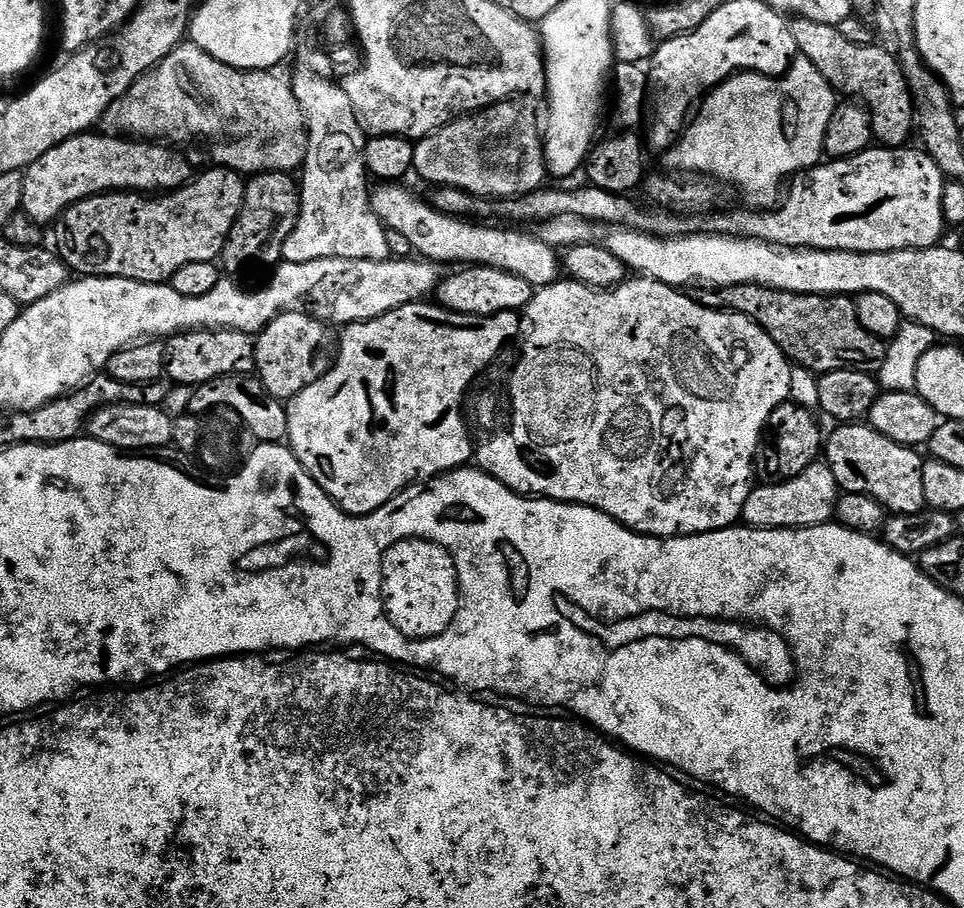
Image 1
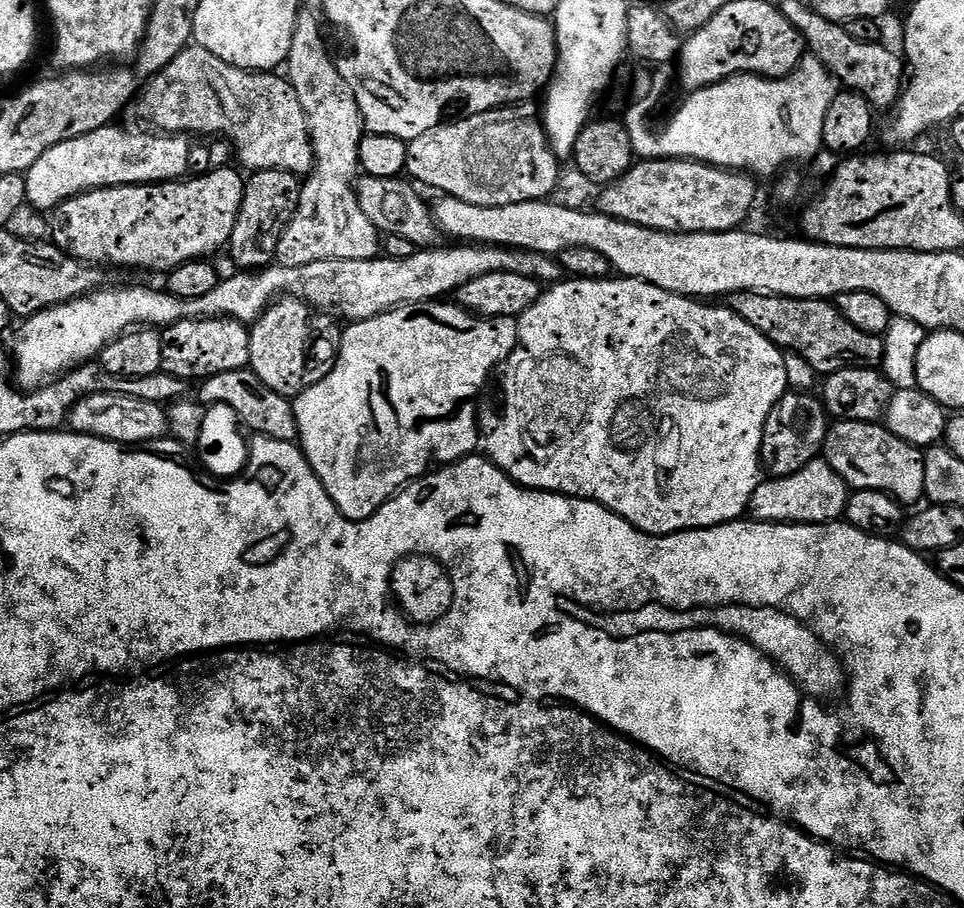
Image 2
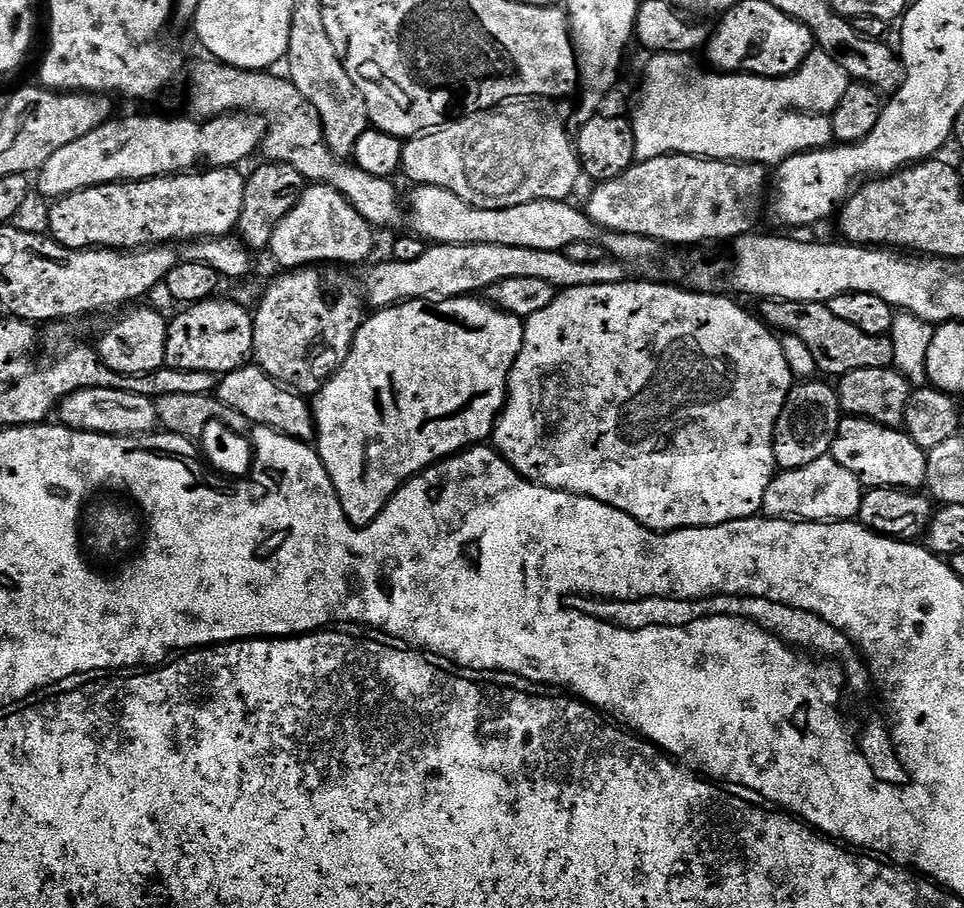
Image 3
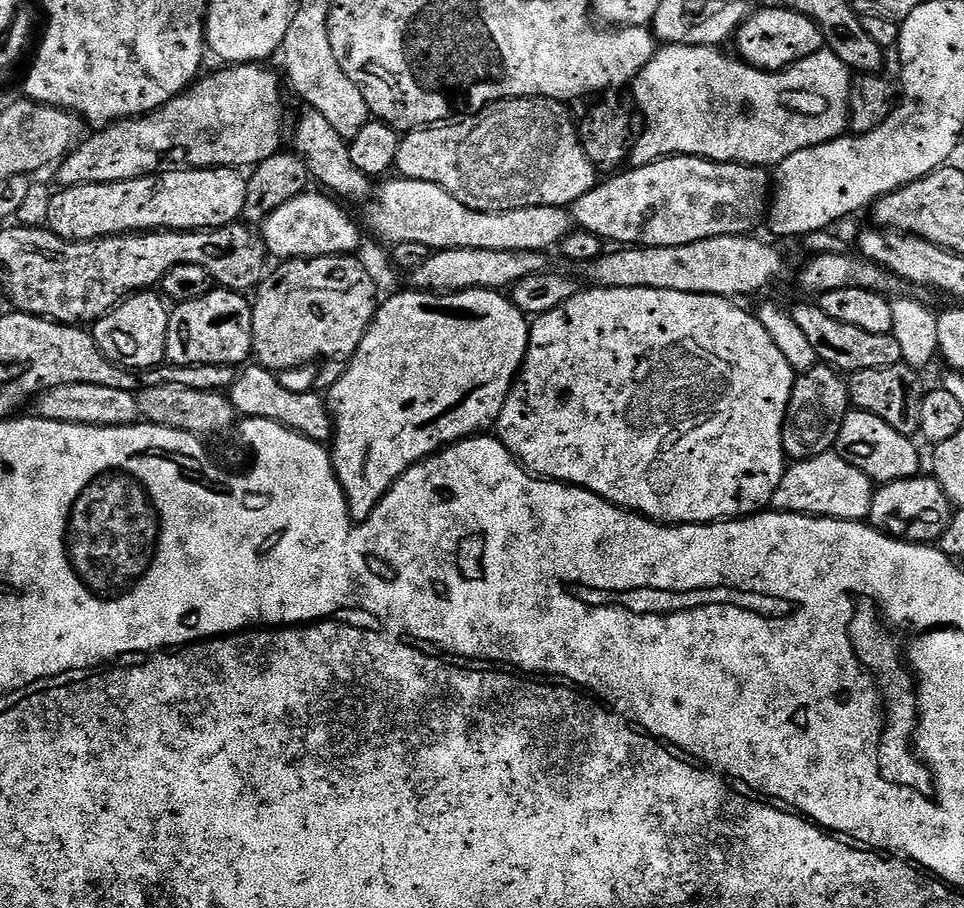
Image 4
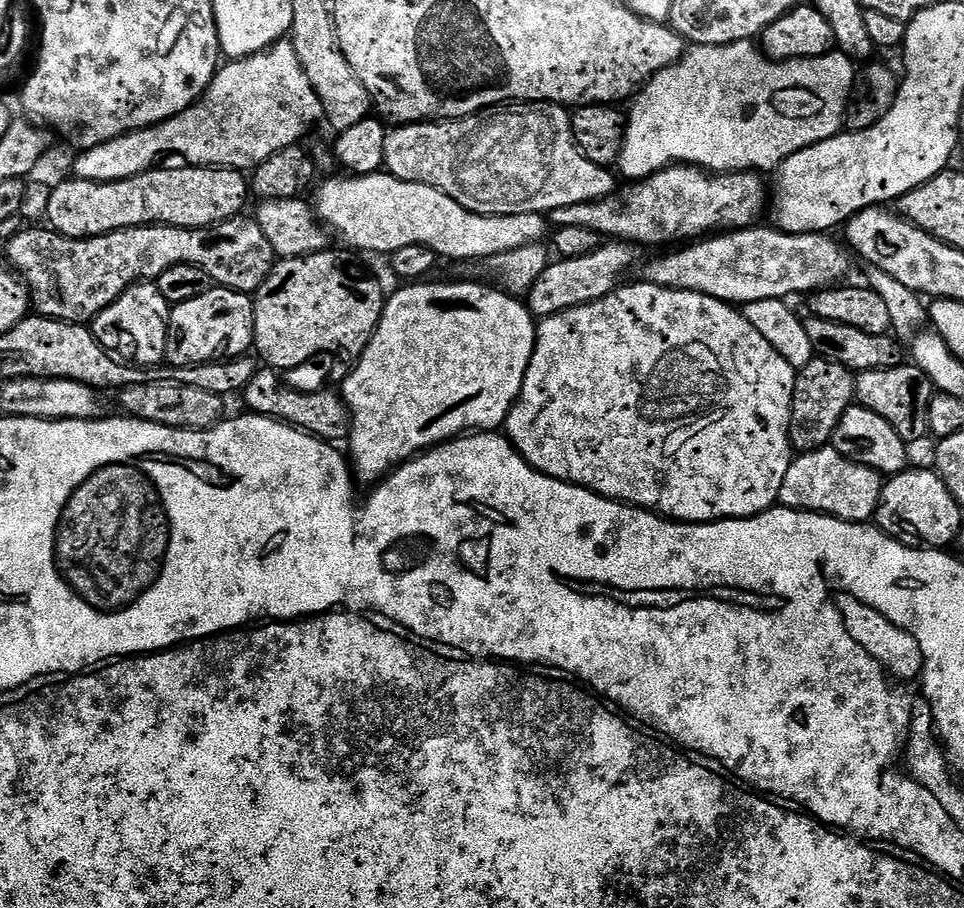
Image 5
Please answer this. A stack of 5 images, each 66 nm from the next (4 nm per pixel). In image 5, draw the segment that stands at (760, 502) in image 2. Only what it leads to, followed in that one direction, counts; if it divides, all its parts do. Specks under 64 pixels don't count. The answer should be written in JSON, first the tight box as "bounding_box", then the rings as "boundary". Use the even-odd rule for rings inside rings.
{"bounding_box":[779,446,884,522],"boundary":[[[829,446],[797,455],[793,459],[782,482],[779,503],[785,508],[796,508],[799,512],[818,512],[826,516],[837,516],[839,520],[868,522],[875,517],[883,488],[884,480],[881,473],[875,472],[870,466],[862,466],[858,462],[848,460],[842,454],[838,454],[836,448]]]}

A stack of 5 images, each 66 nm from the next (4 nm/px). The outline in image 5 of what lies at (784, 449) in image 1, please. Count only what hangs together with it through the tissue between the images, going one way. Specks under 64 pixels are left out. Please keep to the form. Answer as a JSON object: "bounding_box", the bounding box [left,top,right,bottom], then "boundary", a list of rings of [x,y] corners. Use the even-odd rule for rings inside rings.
{"bounding_box":[790,358,857,453],"boundary":[[[813,358],[806,367],[797,371],[790,424],[792,447],[797,453],[813,452],[831,445],[842,414],[846,414],[856,400],[856,378],[857,373],[851,368],[823,358]]]}

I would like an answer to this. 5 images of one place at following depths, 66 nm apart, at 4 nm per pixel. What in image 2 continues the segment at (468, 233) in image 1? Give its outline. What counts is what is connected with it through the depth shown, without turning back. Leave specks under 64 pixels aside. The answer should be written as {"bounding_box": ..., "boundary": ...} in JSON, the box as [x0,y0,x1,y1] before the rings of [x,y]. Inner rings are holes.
{"bounding_box":[354,175,442,250],"boundary":[[[361,175],[354,187],[358,202],[362,206],[362,214],[366,214],[370,222],[374,222],[374,226],[381,234],[407,238],[409,242],[414,242],[420,250],[431,249],[437,243],[435,240],[441,239],[442,233],[436,224],[433,209],[416,193],[418,188],[415,183],[400,176],[374,178]]]}

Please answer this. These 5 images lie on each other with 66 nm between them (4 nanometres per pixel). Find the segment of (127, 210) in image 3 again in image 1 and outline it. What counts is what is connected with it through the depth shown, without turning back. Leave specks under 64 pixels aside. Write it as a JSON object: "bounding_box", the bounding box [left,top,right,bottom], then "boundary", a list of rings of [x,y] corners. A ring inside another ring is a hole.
{"bounding_box":[55,166,245,284],"boundary":[[[212,166],[209,172],[204,172],[195,177],[191,182],[182,188],[175,189],[167,194],[160,194],[153,198],[148,194],[138,192],[105,192],[103,196],[91,196],[82,202],[78,202],[74,206],[67,208],[63,217],[55,221],[56,228],[56,244],[55,251],[64,259],[64,265],[73,273],[85,276],[117,276],[118,278],[126,278],[127,280],[137,280],[138,282],[146,282],[147,284],[167,284],[171,281],[174,274],[178,274],[178,270],[182,270],[182,266],[186,266],[190,262],[213,262],[223,253],[224,243],[230,234],[230,230],[234,226],[234,222],[240,213],[240,207],[244,201],[245,177],[241,173],[233,172],[230,168],[223,166]]]}

